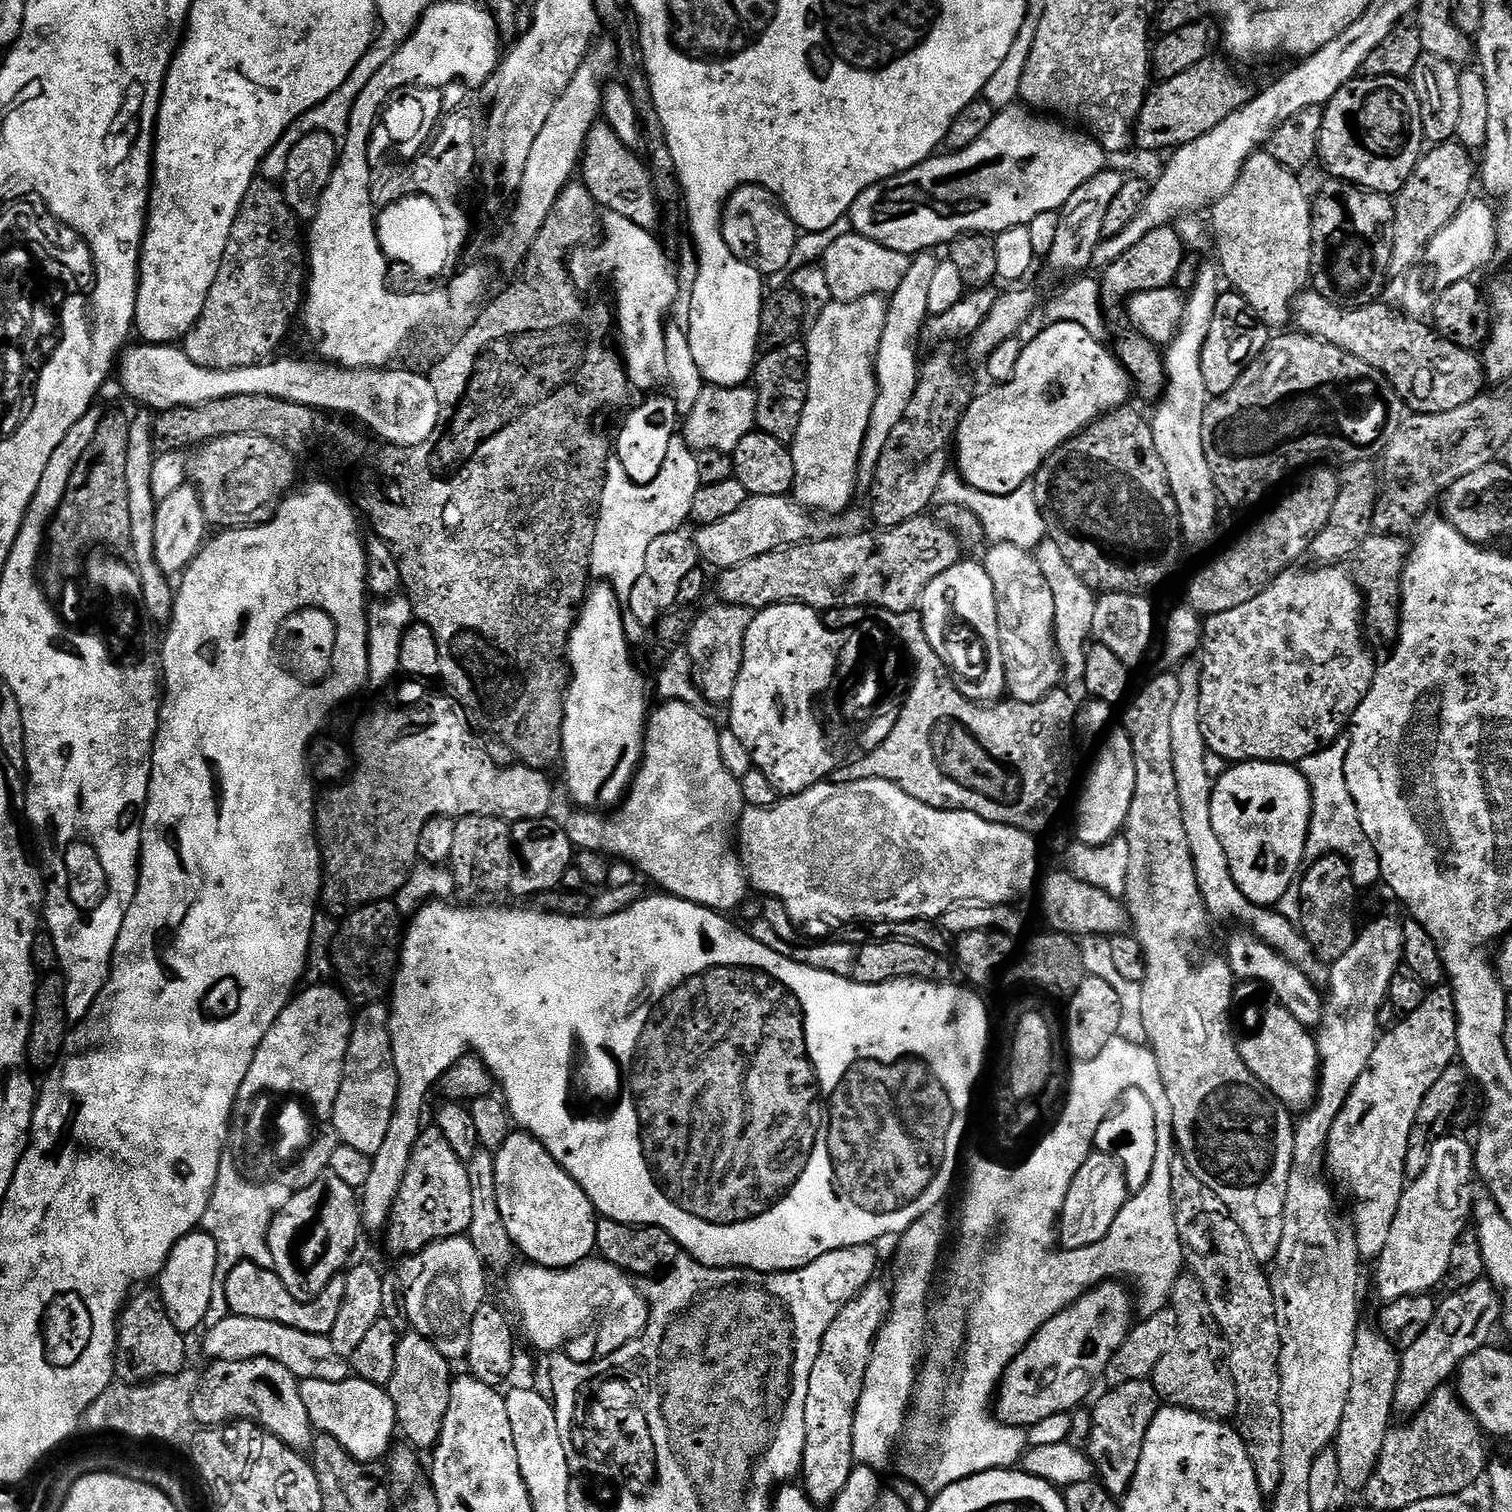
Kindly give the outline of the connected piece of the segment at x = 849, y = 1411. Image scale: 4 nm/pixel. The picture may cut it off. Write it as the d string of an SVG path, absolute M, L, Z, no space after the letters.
M874 1278L845 1308L830 1322L826 1338L822 1338L818 1359L814 1361L814 1370L810 1370L810 1390L806 1393L806 1446L804 1447L804 1467L802 1469L802 1487L810 1502L818 1510L831 1509L832 1501L848 1484L852 1469L856 1464L854 1458L854 1418L862 1390L866 1382L866 1370L874 1354L876 1336L888 1320L892 1310L893 1289L881 1278Z

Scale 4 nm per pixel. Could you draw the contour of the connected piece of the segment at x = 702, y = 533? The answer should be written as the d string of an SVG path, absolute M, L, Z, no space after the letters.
M749 496L734 514L722 518L722 522L701 524L694 532L696 549L705 565L713 564L716 570L738 566L758 558L758 554L777 552L792 544L810 540L833 540L835 536L852 536L865 531L864 516L855 510L843 514L809 514L801 504L788 496Z

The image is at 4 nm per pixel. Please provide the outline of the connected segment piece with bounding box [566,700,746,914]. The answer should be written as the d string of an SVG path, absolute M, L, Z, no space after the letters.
M665 700L660 704L661 708L653 707L648 717L648 727L644 729L644 757L640 760L640 767L636 770L636 777L632 779L632 786L622 803L611 814L605 814L600 810L576 810L569 820L566 820L568 837L573 849L585 852L602 852L605 856L616 857L632 865L641 877L653 880L657 889L663 890L667 895L676 896L679 900L694 902L699 908L710 908L713 912L728 914L731 908L736 908L744 900L744 888L746 889L746 877L744 867L740 864L738 851L738 825L740 815L744 813L745 802L742 794L742 786L739 779L726 770L726 762L722 762L722 753L718 751L718 738L721 734L719 727L712 725L707 711L700 711L684 701Z

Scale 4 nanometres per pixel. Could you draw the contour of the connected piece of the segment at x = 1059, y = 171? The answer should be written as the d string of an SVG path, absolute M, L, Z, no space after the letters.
M1013 106L997 111L994 122L990 122L990 126L986 126L986 134L982 134L982 138L978 138L978 142L974 142L974 146L966 146L966 150L948 152L943 154L944 156L933 154L918 166L914 166L910 170L890 177L888 180L883 180L880 184L875 184L866 190L862 190L862 194L858 194L858 198L852 204L850 213L850 221L852 220L851 231L855 235L870 238L890 250L898 250L898 254L906 254L911 258L919 256L922 252L936 250L939 244L947 246L952 241L957 240L959 236L964 235L965 232L982 232L985 234L1005 232L1014 226L1027 226L1031 220L1038 218L1038 214L1059 212L1070 198L1070 194L1074 194L1074 190L1078 190L1078 186L1090 182L1090 178L1094 178L1099 172L1105 171L1106 168L1106 164L1104 164L1104 159L1106 159L1104 147L1087 131L1079 130L1080 132L1075 132L1074 129L1067 128L1064 124L1067 123L1061 122L1056 118L1049 118L1044 114L1037 114L1024 106Z

